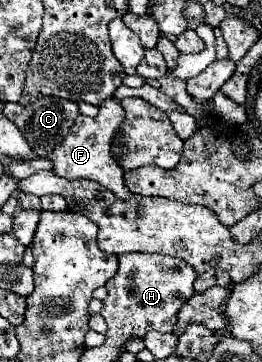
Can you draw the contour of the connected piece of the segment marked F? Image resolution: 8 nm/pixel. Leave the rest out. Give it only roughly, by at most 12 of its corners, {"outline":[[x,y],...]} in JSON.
{"outline":[[116,98],[96,118],[80,114],[48,154],[66,180],[96,180],[120,200],[132,198],[110,154],[124,120]]}

